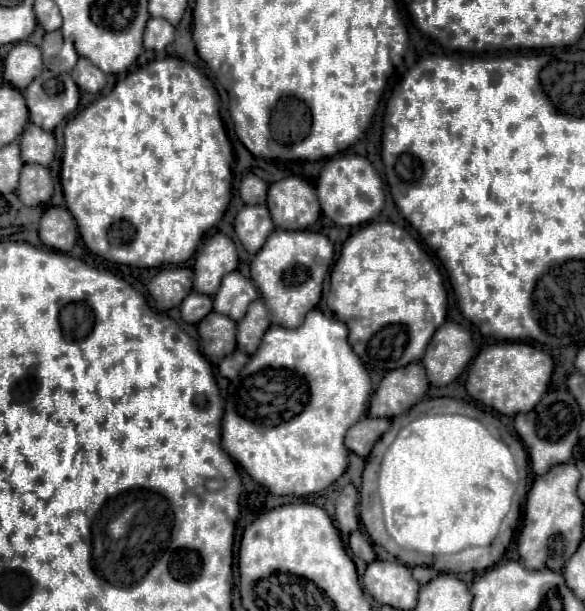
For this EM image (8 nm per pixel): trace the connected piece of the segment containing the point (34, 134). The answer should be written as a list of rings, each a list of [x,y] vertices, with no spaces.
[[[28,123],[20,139],[20,149],[24,163],[38,163],[50,167],[56,151],[56,139],[52,133],[44,131],[42,127]]]

